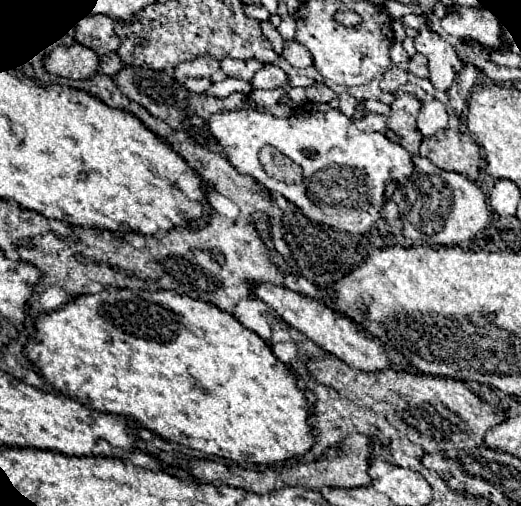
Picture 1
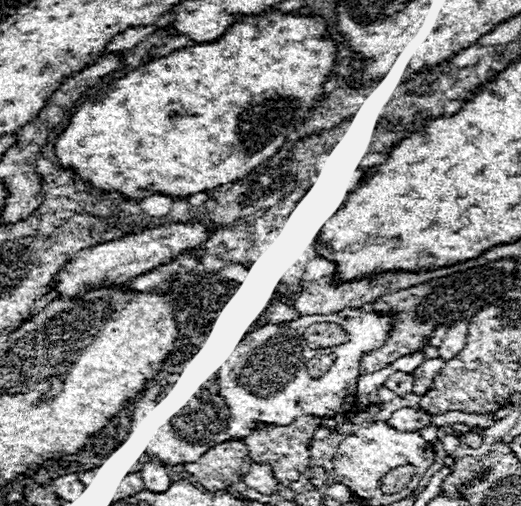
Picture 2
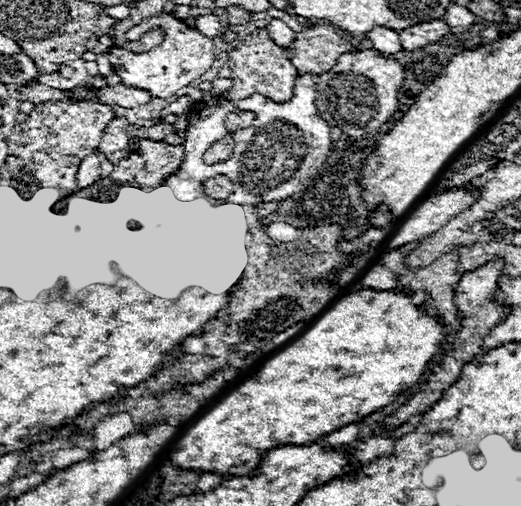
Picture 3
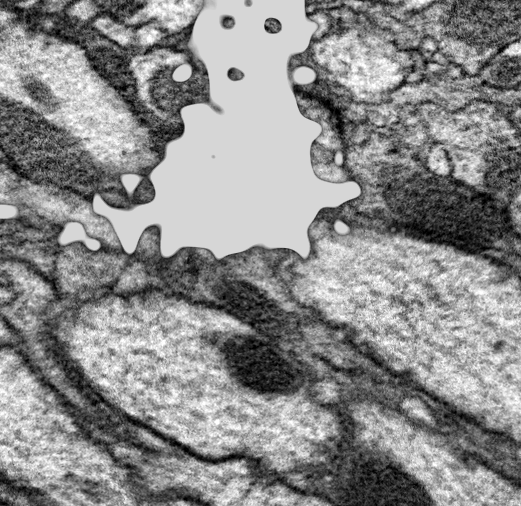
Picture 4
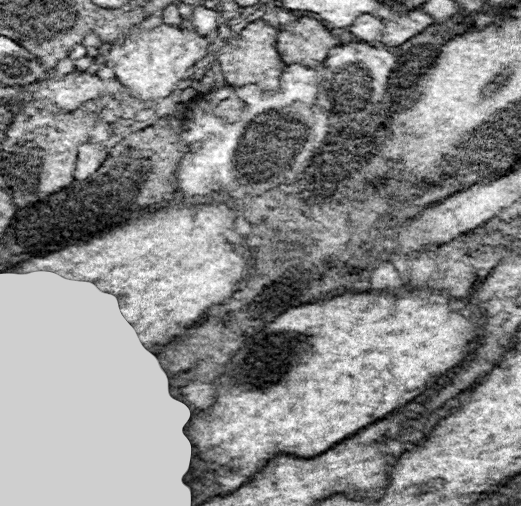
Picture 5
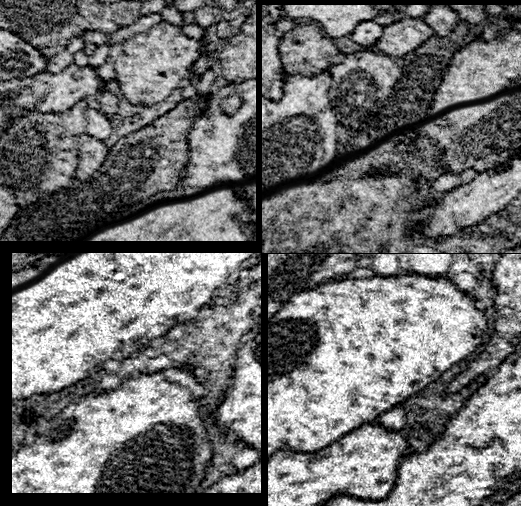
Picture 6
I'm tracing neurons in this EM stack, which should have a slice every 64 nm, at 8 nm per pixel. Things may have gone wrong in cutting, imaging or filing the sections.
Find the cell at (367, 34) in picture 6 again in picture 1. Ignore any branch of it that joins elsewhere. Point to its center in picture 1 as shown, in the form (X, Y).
(505, 196)

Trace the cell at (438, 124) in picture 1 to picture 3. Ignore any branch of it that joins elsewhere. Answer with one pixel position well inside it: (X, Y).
(282, 35)

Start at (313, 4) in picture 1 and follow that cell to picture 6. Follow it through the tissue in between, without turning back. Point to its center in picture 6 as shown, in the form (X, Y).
(148, 67)

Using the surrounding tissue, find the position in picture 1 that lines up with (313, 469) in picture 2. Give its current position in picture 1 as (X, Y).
(394, 85)

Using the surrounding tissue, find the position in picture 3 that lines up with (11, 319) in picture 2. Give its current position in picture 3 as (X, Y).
(495, 180)

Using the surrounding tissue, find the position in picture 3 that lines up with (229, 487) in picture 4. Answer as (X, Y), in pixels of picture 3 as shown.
(287, 476)

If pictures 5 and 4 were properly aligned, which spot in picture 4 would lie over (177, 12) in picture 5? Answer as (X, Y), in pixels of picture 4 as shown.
(342, 17)

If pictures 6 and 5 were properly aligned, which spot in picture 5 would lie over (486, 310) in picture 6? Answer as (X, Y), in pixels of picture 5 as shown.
(481, 315)

